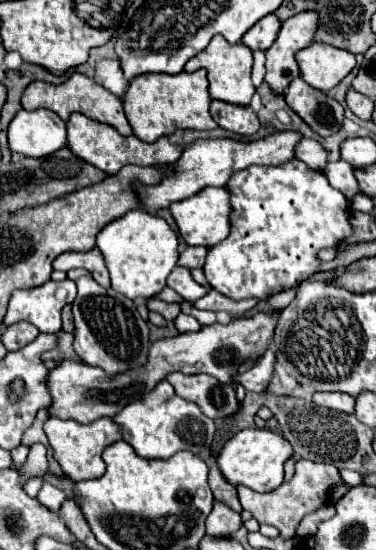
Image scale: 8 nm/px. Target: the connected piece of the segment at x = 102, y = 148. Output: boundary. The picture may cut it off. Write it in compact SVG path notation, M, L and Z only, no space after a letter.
M73 112L71 118L67 120L67 146L73 150L73 154L77 154L79 158L85 158L85 162L91 162L93 166L105 170L107 174L117 174L127 164L139 164L139 166L175 164L183 152L179 144L169 140L169 136L163 136L153 144L139 140L135 134L123 138L113 126L91 120L81 112Z

